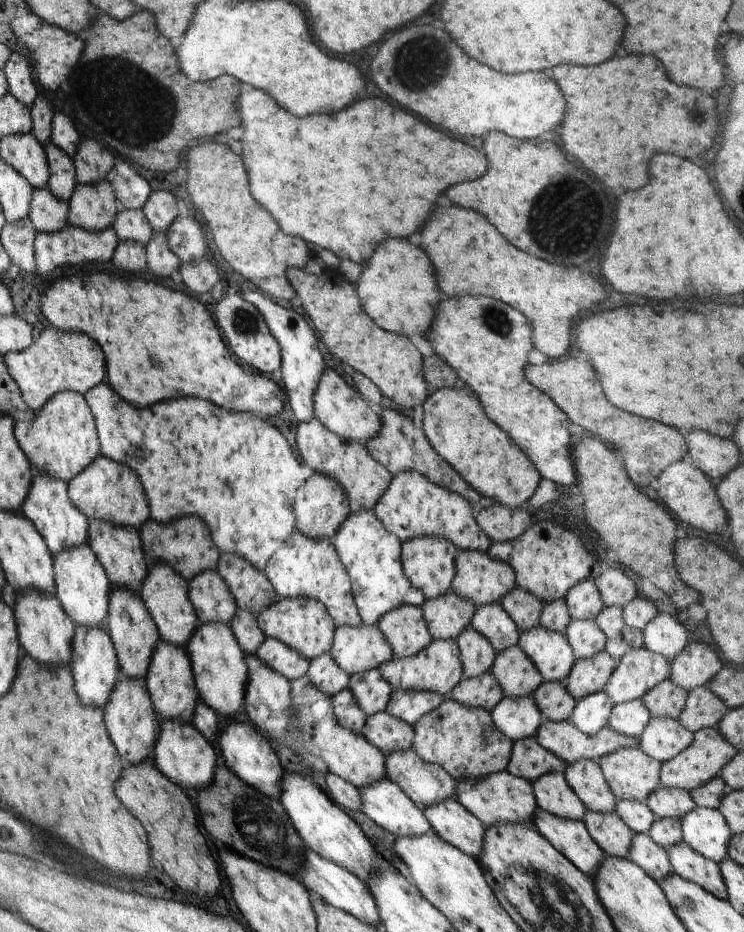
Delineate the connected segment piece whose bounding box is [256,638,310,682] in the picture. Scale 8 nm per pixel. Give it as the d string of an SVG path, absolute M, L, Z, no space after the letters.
M265 638L262 645L256 650L256 656L274 672L282 674L286 680L292 682L307 674L309 660L300 658L294 650L284 646L273 638Z

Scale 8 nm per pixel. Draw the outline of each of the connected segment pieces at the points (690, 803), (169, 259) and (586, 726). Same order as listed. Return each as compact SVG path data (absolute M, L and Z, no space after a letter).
M658 786L644 801L656 819L676 818L681 820L688 812L692 812L697 805L688 791L682 788L666 788Z
M155 232L152 234L152 239L146 244L145 247L146 264L149 270L158 276L171 276L175 270L179 270L181 265L180 258L168 248L168 240L166 240L165 232Z
M606 692L590 694L577 702L569 722L573 723L578 730L588 736L594 736L609 724L612 714L613 703L609 700Z

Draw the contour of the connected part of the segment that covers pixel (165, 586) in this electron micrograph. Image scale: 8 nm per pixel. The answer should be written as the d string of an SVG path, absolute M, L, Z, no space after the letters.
M149 563L149 567L150 573L139 594L142 596L148 611L151 612L152 619L155 620L156 627L159 630L159 640L186 649L200 626L193 606L188 599L188 583L176 575L176 572L171 570L170 566Z

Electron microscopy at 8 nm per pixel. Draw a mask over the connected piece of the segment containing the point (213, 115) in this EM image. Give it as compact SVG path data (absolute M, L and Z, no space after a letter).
M136 10L132 14L131 18L125 20L112 19L110 16L106 16L104 13L97 13L94 21L91 22L91 26L88 26L87 30L81 33L83 41L86 43L86 49L83 51L83 57L80 58L78 65L72 70L70 76L66 82L70 82L72 86L72 110L76 114L74 122L77 126L82 122L86 128L90 128L96 136L98 136L98 142L104 142L104 146L108 146L113 153L118 152L122 160L128 161L132 165L140 167L145 170L146 173L150 173L158 178L164 176L164 172L170 172L179 168L180 152L184 151L184 148L192 142L192 140L198 140L198 138L204 138L204 136L214 136L219 133L230 130L231 128L240 127L240 112L238 112L238 106L236 106L236 100L238 100L238 94L240 94L240 82L230 75L220 76L214 78L212 81L206 80L206 82L192 81L184 76L180 72L180 68L176 64L176 54L174 54L174 47L167 38L162 36L158 28L158 20L155 19L155 15L148 10Z

